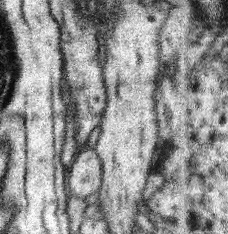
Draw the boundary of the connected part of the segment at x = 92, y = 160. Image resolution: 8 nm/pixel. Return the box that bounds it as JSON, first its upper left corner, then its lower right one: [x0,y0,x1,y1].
[68,147,102,197]

